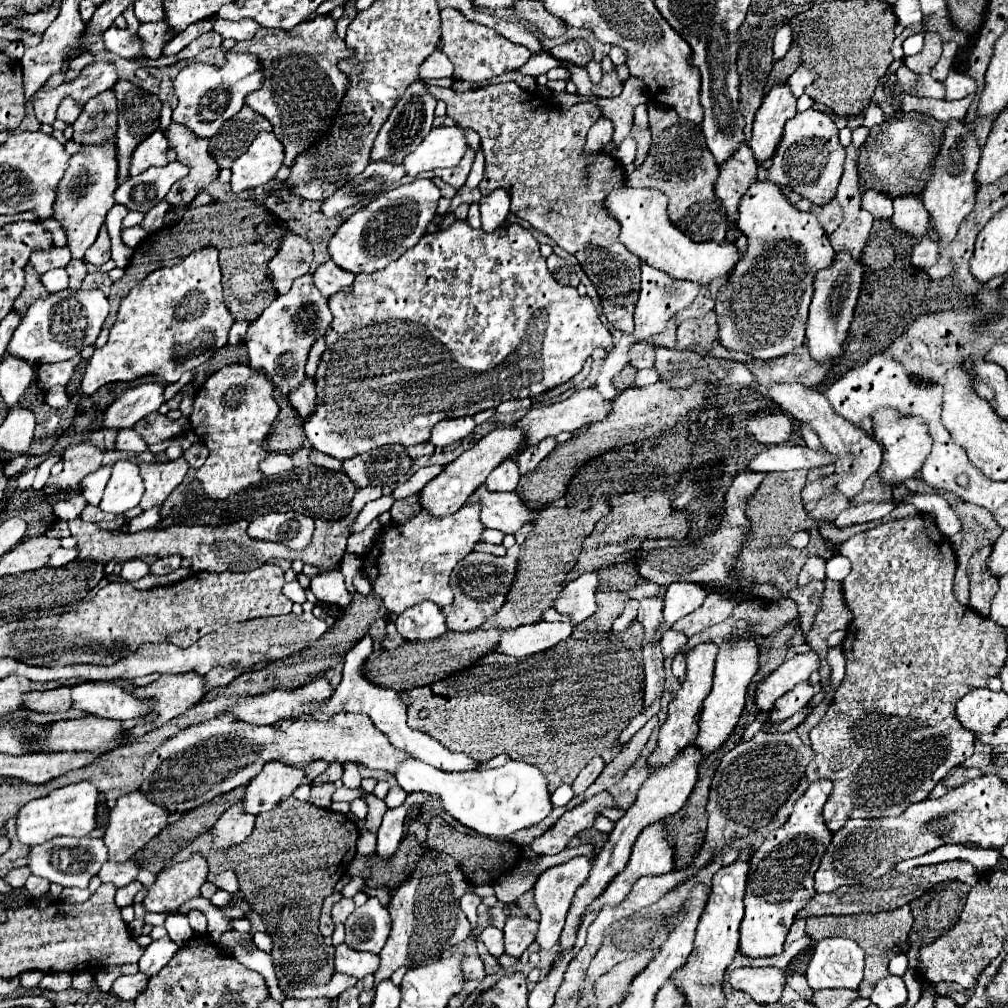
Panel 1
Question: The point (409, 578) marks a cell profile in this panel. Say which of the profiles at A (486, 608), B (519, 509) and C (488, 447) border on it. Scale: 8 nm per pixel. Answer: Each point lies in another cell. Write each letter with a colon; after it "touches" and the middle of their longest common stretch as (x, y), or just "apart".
A: touches (449, 580)
B: touches (479, 513)
C: touches (440, 517)

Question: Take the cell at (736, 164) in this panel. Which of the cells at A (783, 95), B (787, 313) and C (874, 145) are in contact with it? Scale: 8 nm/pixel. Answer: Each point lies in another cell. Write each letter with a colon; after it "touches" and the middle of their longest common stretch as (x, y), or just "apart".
A: touches (753, 154)
B: touches (742, 197)
C: apart

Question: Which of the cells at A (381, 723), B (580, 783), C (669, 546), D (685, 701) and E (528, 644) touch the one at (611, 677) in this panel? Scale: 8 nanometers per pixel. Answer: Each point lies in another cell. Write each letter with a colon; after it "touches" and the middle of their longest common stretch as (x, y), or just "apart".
A: touches (437, 740)
B: touches (586, 765)
C: apart
D: apart
E: touches (531, 654)

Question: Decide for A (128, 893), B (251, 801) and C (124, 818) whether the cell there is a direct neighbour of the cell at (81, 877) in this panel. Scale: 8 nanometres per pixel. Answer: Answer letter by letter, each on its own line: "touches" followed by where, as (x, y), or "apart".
A: apart
B: apart
C: touches (106, 848)

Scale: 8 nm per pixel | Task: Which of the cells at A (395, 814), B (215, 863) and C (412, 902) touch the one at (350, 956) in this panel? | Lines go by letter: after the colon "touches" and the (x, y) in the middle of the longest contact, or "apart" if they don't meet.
A: apart
B: touches (333, 960)
C: touches (378, 963)

